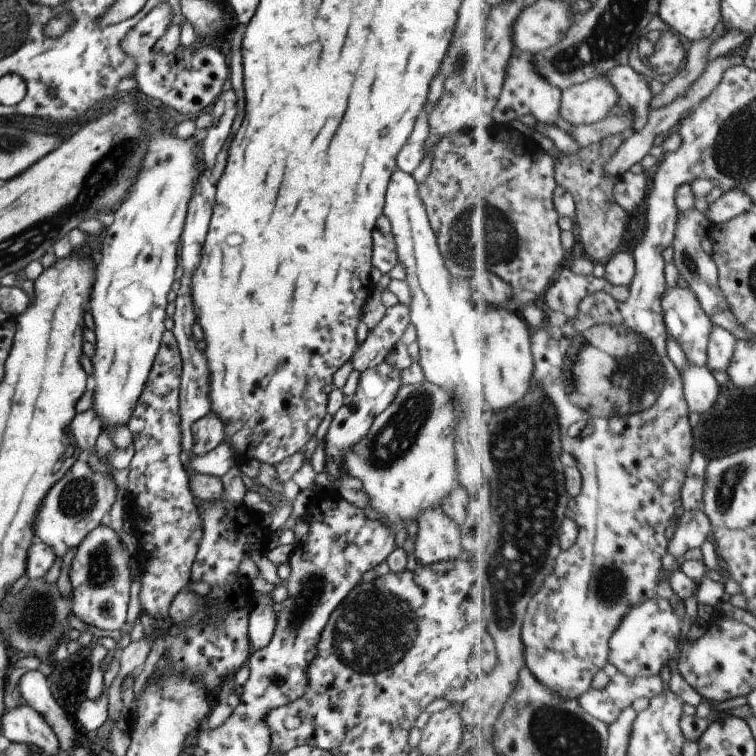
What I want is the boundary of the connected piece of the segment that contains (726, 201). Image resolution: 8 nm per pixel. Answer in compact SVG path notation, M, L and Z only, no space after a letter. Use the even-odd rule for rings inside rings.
M733 190L725 193L716 202L710 204L708 218L716 224L724 225L754 208L752 196L744 190Z

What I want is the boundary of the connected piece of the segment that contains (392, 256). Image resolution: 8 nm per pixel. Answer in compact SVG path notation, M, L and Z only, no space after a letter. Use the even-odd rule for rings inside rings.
M382 214L378 218L372 238L374 238L374 242L371 262L383 275L386 275L399 262L396 242L392 234L392 224L386 215Z

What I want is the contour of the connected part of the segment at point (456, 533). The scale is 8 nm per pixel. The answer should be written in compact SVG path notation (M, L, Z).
M428 506L416 522L418 531L413 553L418 564L430 566L463 556L459 526L444 514L442 506Z

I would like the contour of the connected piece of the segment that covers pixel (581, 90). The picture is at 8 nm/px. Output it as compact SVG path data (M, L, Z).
M608 75L598 76L563 91L562 116L572 125L597 123L612 115L620 97Z

